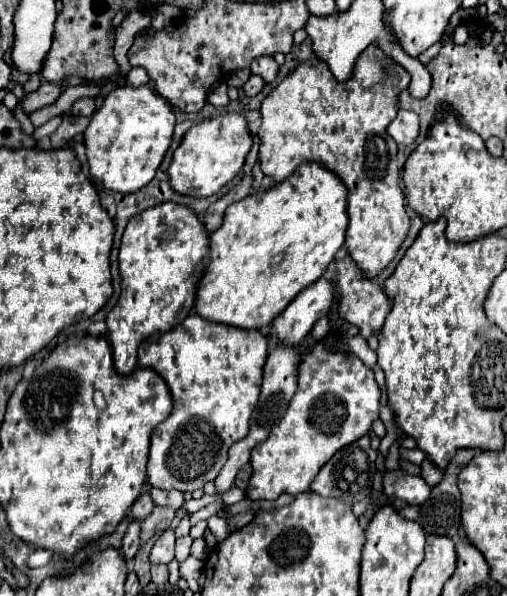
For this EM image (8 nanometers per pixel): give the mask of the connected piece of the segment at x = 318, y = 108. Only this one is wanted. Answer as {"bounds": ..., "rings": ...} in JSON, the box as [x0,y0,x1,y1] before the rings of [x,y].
{"bounds":[259,47,409,279],"rings":[[[367,47],[359,59],[353,77],[345,83],[337,83],[325,67],[325,63],[317,61],[315,65],[303,63],[293,73],[289,73],[265,99],[261,105],[263,123],[259,129],[261,149],[259,161],[261,171],[271,177],[275,183],[285,181],[293,171],[307,161],[319,163],[323,169],[335,173],[349,191],[349,227],[345,249],[355,265],[367,279],[377,277],[397,255],[401,243],[409,231],[409,217],[405,211],[405,195],[399,185],[399,165],[397,165],[397,143],[387,135],[387,125],[397,115],[397,95],[407,89],[409,75],[401,71],[401,67],[393,67],[391,59],[385,59],[377,47]]]}

